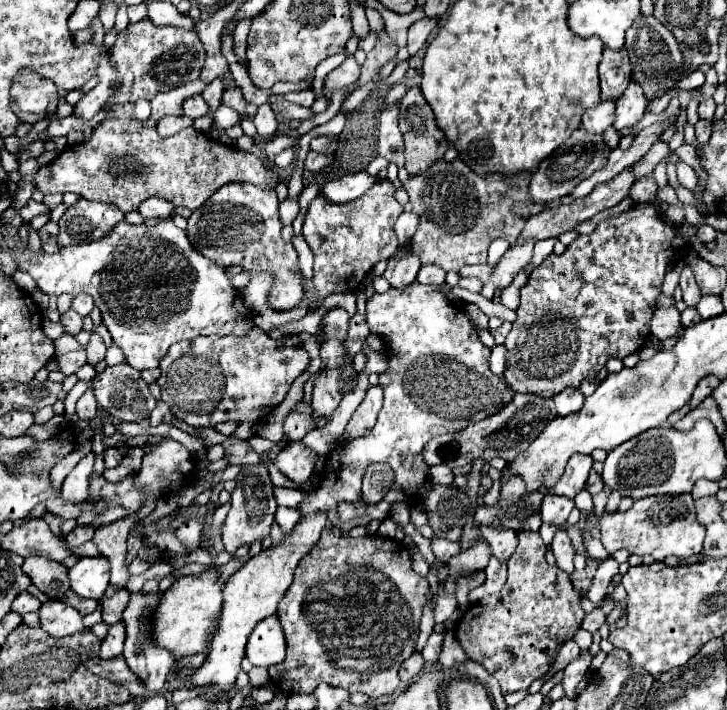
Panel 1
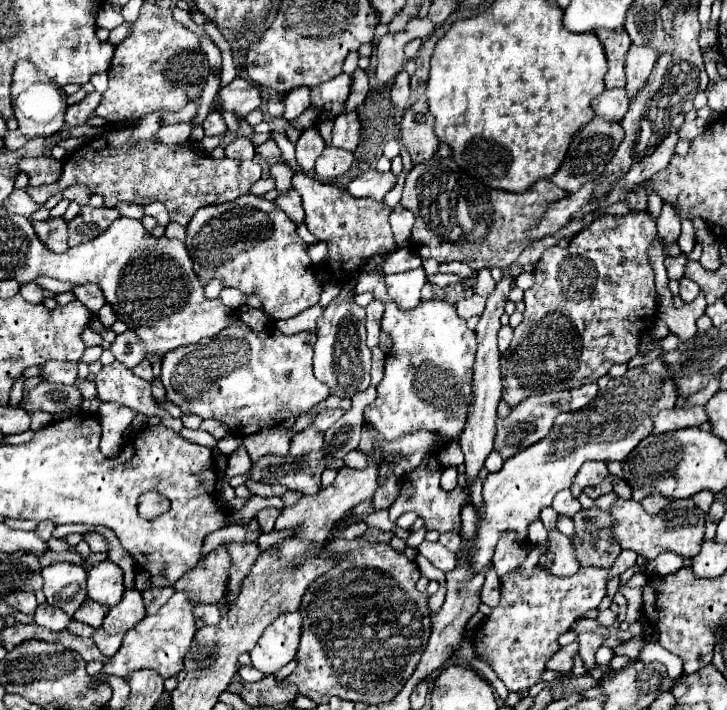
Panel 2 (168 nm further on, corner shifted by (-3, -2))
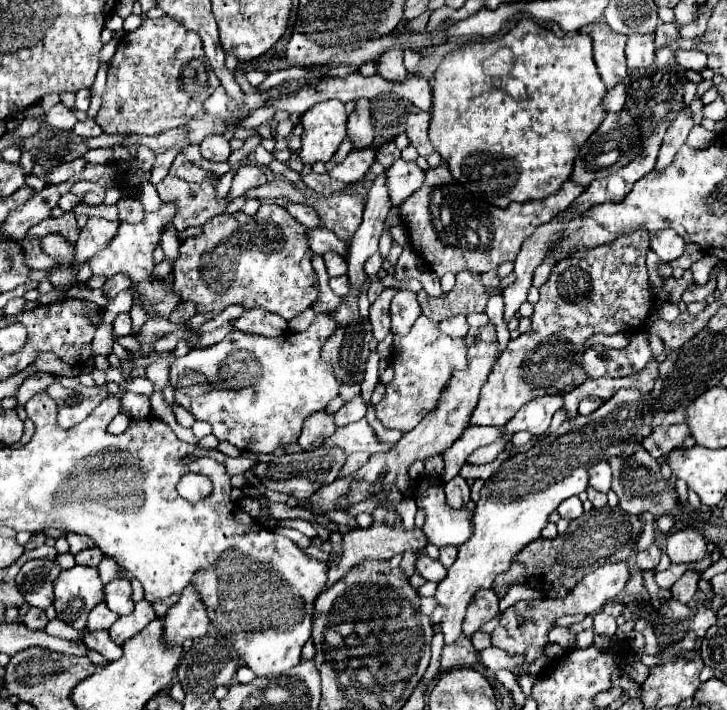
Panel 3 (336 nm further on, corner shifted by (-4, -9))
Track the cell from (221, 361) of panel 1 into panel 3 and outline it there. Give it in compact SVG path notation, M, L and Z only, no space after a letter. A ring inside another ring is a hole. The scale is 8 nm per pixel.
M319 313L309 329L301 333L285 333L283 337L269 339L259 335L249 335L241 331L231 331L223 341L189 351L171 363L171 385L175 387L175 401L193 413L195 419L207 421L213 427L213 435L219 441L227 441L239 449L249 449L255 453L273 453L283 443L295 443L301 435L301 427L307 417L325 409L325 405L339 395L339 383L329 371L329 365L321 363L319 349L321 343L337 327L331 315Z

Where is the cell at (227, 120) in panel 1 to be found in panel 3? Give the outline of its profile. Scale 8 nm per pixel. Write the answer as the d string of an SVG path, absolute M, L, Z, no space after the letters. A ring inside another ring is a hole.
M223 135L207 137L199 147L201 147L201 155L209 161L227 161L231 155L229 141Z

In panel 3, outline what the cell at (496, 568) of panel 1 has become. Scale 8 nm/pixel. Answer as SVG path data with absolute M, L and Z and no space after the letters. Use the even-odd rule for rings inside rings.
M479 589L467 607L463 621L463 633L471 637L483 623L491 621L499 611L499 595L493 589Z

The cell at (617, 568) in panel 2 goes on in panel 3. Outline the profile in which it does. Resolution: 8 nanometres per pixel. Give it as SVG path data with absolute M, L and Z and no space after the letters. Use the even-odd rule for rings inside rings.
M651 545L647 551L639 551L637 553L635 563L637 563L637 567L641 571L647 571L647 569L655 569L659 565L659 557L661 557L659 547L657 545Z

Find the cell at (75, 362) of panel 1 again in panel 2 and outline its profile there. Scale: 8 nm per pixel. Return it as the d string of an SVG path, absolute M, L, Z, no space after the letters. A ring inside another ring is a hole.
M48 362L42 364L42 378L52 384L74 384L78 376L74 362Z

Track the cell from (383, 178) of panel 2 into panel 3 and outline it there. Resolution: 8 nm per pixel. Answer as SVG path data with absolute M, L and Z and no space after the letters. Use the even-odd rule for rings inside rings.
M397 159L389 169L387 169L387 189L389 189L389 201L391 207L399 207L417 187L421 187L425 181L425 173L413 163L413 161L403 161Z

